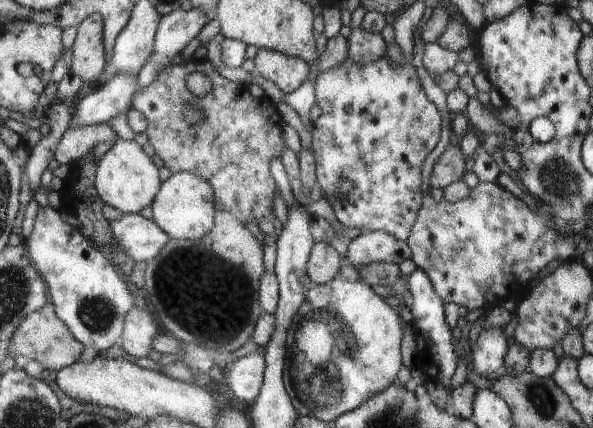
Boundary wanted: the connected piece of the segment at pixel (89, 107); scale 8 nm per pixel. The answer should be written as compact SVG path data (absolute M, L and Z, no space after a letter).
M120 74L109 83L97 86L97 91L82 99L76 110L71 128L109 123L124 112L133 109L140 76Z

